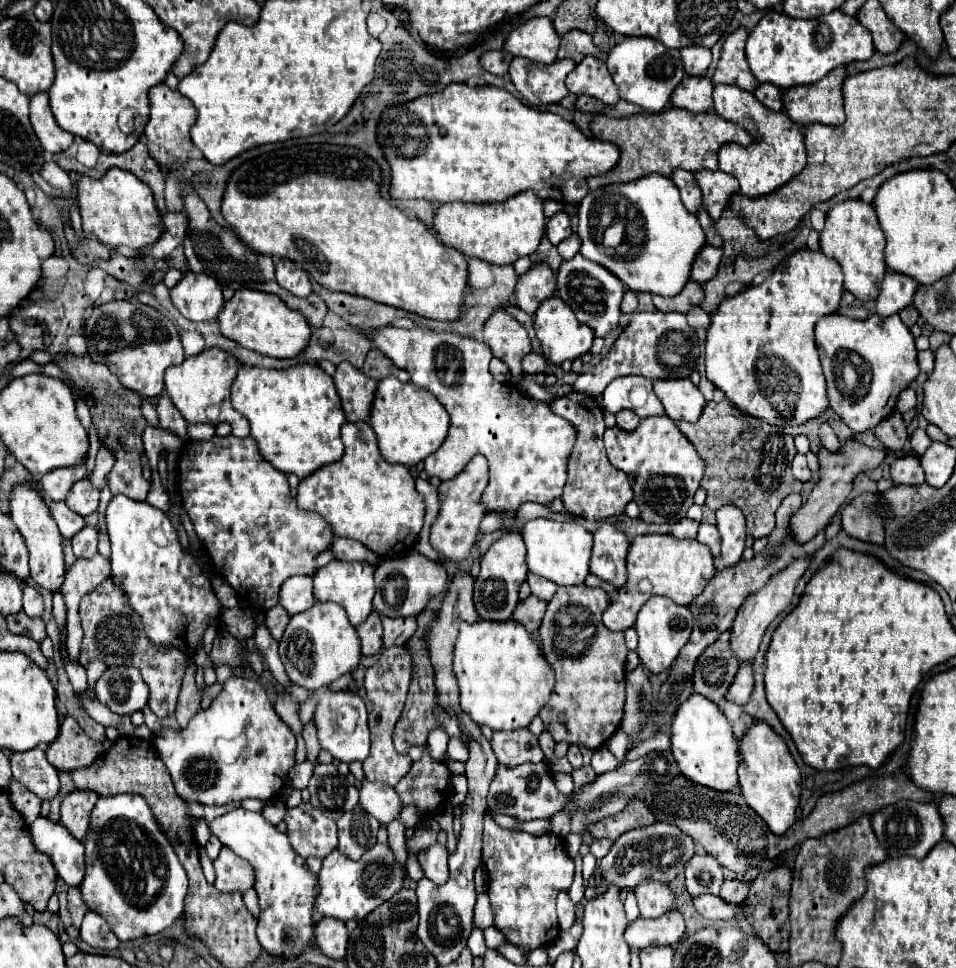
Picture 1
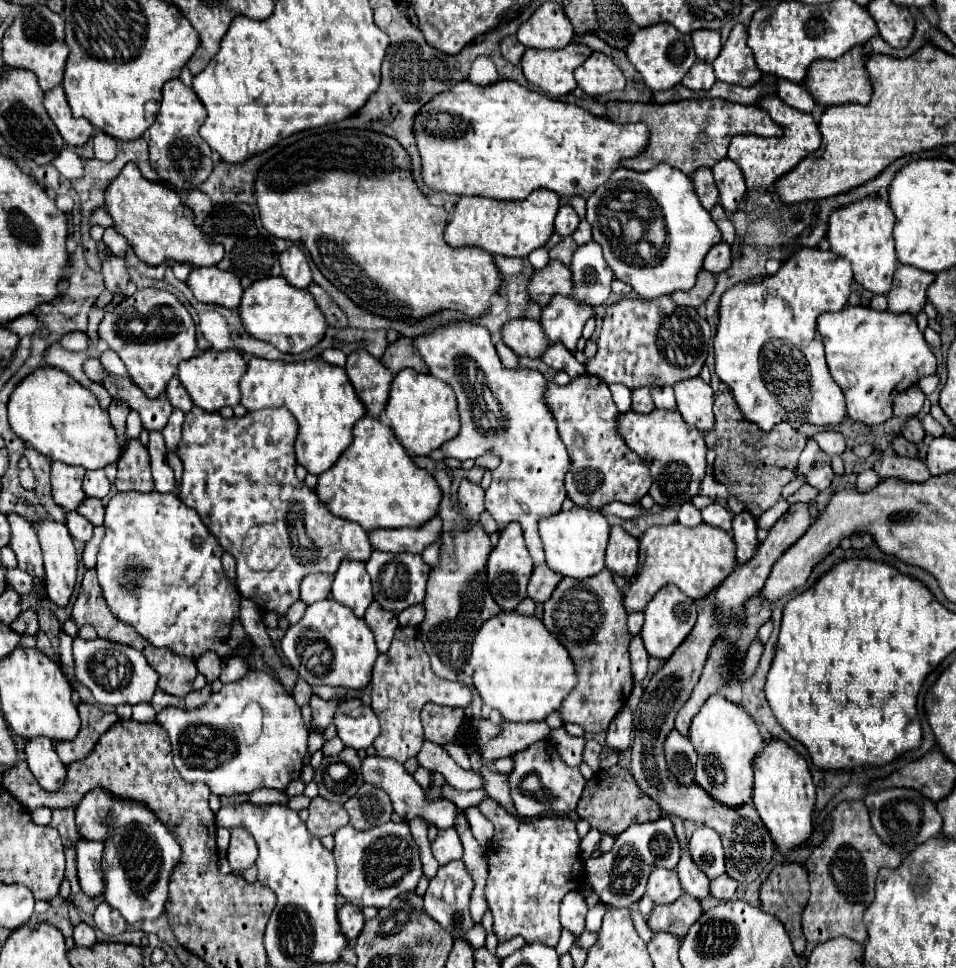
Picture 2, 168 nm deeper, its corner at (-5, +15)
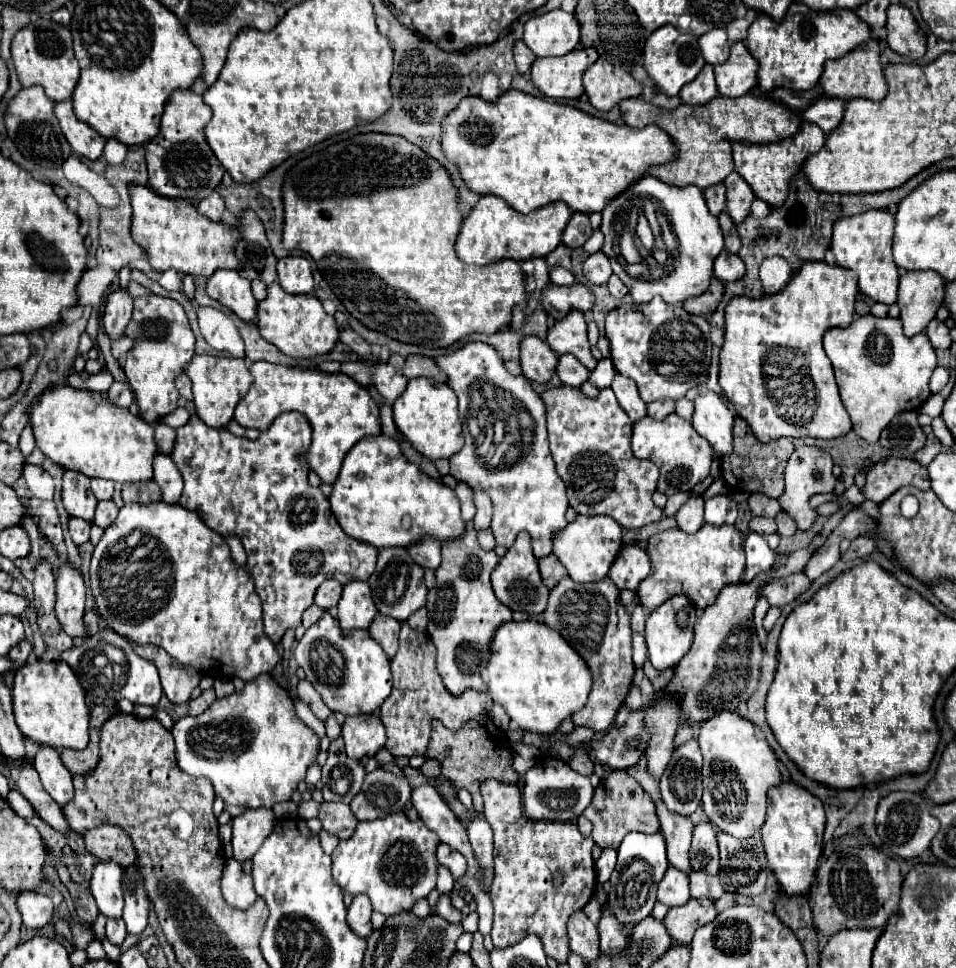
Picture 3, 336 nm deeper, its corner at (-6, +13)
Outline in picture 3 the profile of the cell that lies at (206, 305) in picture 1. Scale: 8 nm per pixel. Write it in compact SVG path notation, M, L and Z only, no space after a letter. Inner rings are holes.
M217 270L207 280L207 294L235 312L241 320L253 320L257 300L251 294L251 282L241 278L237 270Z

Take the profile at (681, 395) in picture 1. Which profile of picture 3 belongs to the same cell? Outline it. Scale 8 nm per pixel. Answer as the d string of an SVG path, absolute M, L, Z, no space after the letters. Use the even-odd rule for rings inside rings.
M715 392L699 394L693 400L693 404L695 404L695 412L693 412L691 424L697 430L697 434L703 436L719 456L729 454L731 426L733 426L735 414L727 408L723 398L717 396Z

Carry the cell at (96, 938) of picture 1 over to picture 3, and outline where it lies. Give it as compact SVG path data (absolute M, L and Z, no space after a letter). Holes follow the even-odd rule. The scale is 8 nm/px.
M109 918L107 920L107 940L115 946L121 946L125 936L127 936L127 930L125 930L123 918Z

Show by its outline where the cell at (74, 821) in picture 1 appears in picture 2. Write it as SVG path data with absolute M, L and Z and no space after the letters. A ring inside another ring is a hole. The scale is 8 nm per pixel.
M96 788L84 796L80 806L76 808L76 826L82 838L86 840L100 840L108 838L106 818L112 810L112 796L102 788Z

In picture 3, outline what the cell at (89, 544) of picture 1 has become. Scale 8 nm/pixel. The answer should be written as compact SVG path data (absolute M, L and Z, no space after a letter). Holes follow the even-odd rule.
M69 518L69 534L77 546L89 542L89 528L91 528L91 522L83 518Z

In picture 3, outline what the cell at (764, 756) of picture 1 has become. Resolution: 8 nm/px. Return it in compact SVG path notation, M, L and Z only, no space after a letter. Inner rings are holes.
M783 780L781 784L769 788L767 818L761 826L761 838L769 866L787 894L809 894L823 848L823 828L823 804L807 788L799 786L795 780Z

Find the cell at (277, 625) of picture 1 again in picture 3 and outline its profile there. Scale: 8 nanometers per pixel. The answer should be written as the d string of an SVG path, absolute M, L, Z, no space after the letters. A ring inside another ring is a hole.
M311 604L307 610L305 610L305 614L303 614L303 622L301 622L301 626L303 628L309 628L313 622L317 622L317 618L323 614L323 610L317 606L317 604Z

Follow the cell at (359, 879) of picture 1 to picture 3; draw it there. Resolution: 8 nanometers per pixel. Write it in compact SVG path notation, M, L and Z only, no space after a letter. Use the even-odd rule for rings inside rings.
M405 812L391 814L389 818L377 820L377 822L359 822L353 836L347 840L341 840L333 852L333 878L335 882L349 894L365 894L371 900L373 910L391 916L401 910L409 910L419 898L425 898L437 882L437 860L435 860L435 850L437 850L439 838L429 832L429 828L417 820L409 822Z

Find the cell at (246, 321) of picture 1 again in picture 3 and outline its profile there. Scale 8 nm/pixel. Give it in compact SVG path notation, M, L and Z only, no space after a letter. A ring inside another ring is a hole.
M277 282L267 286L267 298L257 304L257 328L261 336L277 346L285 356L313 358L329 352L339 340L335 318L329 316L313 294L289 294Z

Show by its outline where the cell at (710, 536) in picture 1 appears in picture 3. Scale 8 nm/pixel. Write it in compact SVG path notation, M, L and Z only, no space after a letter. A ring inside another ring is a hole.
M727 494L715 496L705 502L705 522L713 526L725 526L735 524L737 518L737 504L729 500Z

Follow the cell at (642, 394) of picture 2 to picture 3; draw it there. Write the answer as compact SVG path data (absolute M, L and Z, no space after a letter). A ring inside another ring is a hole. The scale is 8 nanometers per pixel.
M663 398L663 400L655 400L655 402L647 404L647 416L655 418L655 420L663 420L665 416L669 416L669 412L673 412L671 398Z

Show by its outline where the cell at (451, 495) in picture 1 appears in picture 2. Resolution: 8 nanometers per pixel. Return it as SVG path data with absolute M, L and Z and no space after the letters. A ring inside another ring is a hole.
M462 480L458 496L460 496L460 512L468 516L470 520L478 520L478 516L486 510L484 508L484 488L478 484Z

